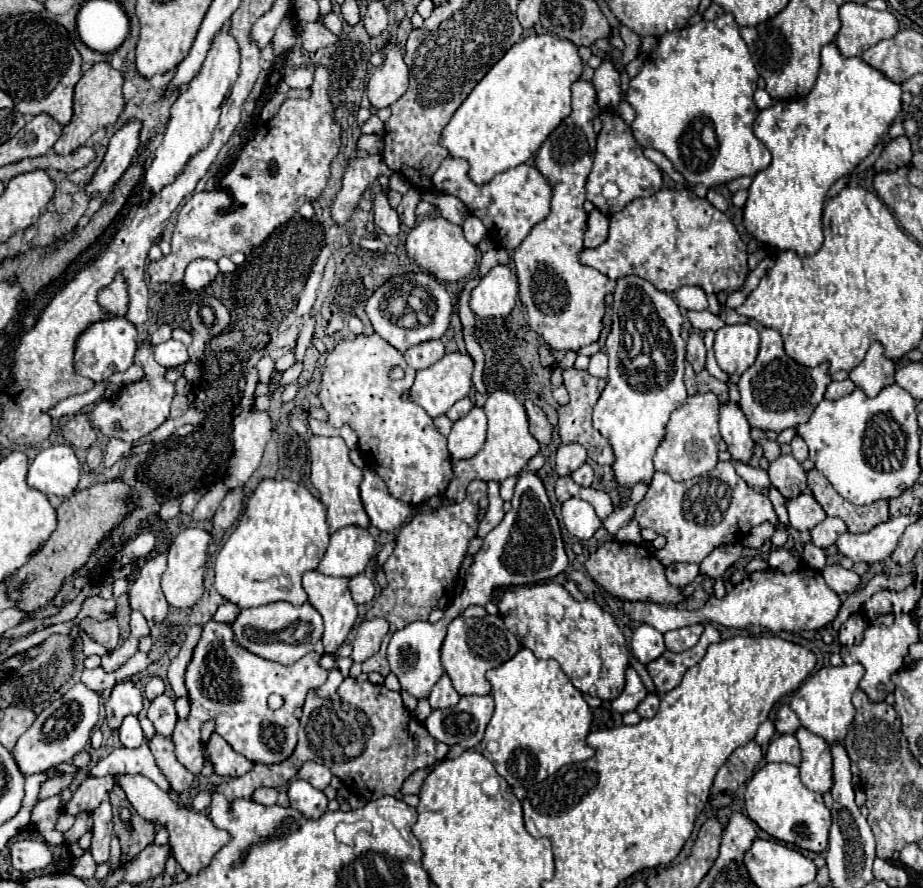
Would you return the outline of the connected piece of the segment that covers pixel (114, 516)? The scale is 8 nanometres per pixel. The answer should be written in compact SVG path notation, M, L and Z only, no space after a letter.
M110 481L74 491L68 499L64 499L64 503L58 507L58 527L48 543L6 581L6 595L16 603L16 609L34 613L36 609L46 607L46 603L58 593L62 581L88 561L100 539L110 533L110 529L130 511L130 505L120 501L128 493L130 489L122 481Z

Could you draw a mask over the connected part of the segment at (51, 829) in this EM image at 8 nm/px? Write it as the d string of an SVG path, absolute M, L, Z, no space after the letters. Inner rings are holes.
M54 795L54 797L48 797L48 799L40 801L36 805L36 809L32 811L30 825L34 825L42 833L42 837L46 839L48 845L62 845L62 843L66 843L64 835L56 829L56 821L58 821L60 813L62 813L60 795Z

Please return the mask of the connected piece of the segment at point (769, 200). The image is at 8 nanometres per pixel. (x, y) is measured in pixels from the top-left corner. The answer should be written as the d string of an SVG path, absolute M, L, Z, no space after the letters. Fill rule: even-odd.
M836 43L822 47L822 53L824 57L818 81L806 97L796 101L774 101L768 109L758 113L754 121L754 135L772 153L772 163L754 177L744 205L744 225L758 241L778 251L792 249L798 255L812 255L822 247L822 209L830 185L848 175L868 153L872 153L880 137L900 113L902 89L898 83L890 81L884 73L870 67L860 57L844 57Z

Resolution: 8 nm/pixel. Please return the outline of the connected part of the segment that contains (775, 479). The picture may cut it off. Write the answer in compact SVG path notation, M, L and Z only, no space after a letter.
M780 455L770 463L768 475L772 485L786 497L798 497L806 489L806 471L792 455Z

